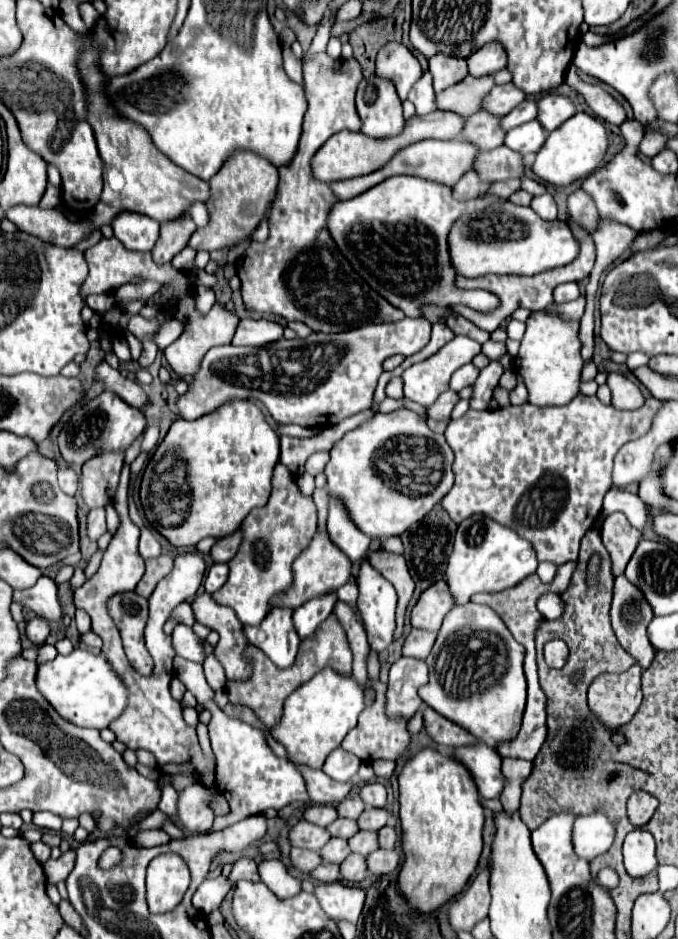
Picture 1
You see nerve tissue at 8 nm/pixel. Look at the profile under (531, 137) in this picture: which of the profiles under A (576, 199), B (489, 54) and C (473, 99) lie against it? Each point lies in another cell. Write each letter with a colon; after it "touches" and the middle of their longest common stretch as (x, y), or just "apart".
A: apart
B: apart
C: apart

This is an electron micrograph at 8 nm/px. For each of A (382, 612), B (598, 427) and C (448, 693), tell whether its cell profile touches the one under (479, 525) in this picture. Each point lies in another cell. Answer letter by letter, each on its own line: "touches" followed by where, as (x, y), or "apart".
A: apart
B: touches (505, 527)
C: touches (463, 604)

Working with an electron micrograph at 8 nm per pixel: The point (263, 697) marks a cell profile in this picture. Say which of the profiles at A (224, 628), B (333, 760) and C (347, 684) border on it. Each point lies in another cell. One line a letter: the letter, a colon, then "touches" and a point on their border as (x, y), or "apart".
A: touches (249, 665)
B: apart
C: touches (304, 683)

